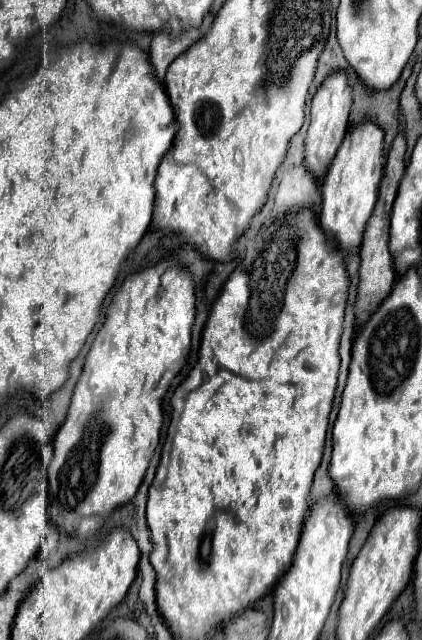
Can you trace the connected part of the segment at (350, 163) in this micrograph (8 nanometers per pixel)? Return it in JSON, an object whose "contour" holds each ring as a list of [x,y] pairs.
{"contour":[[[365,120],[359,126],[347,130],[321,186],[321,216],[319,224],[325,234],[339,242],[341,250],[351,250],[361,244],[365,224],[373,212],[377,200],[377,188],[383,176],[383,130],[373,122]]]}

